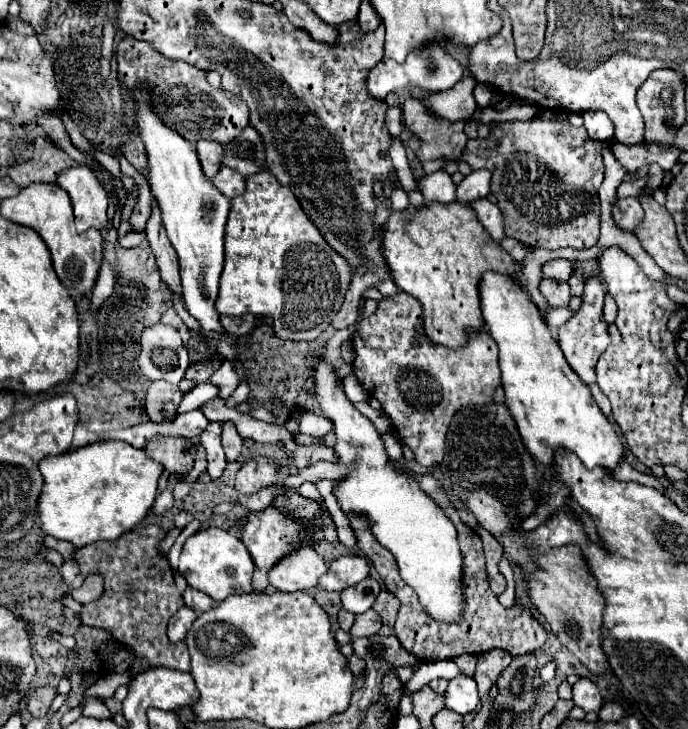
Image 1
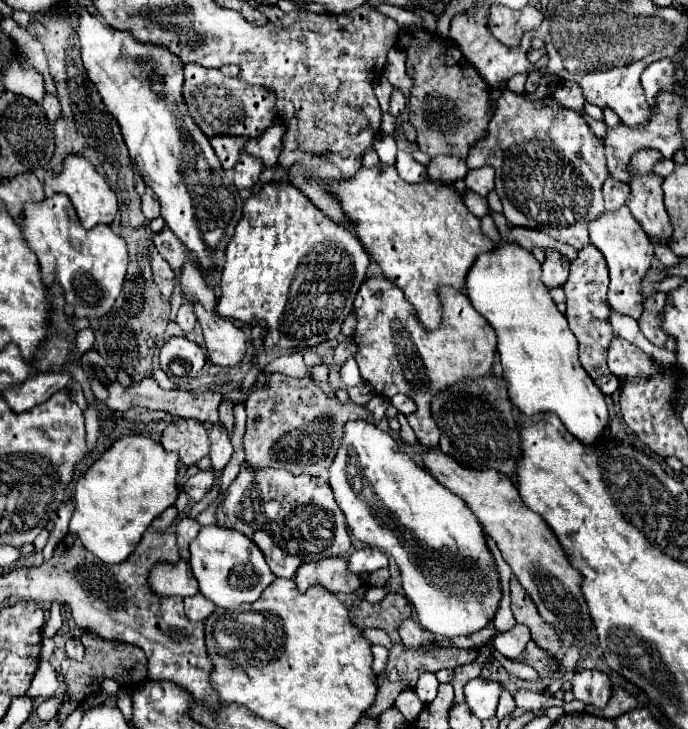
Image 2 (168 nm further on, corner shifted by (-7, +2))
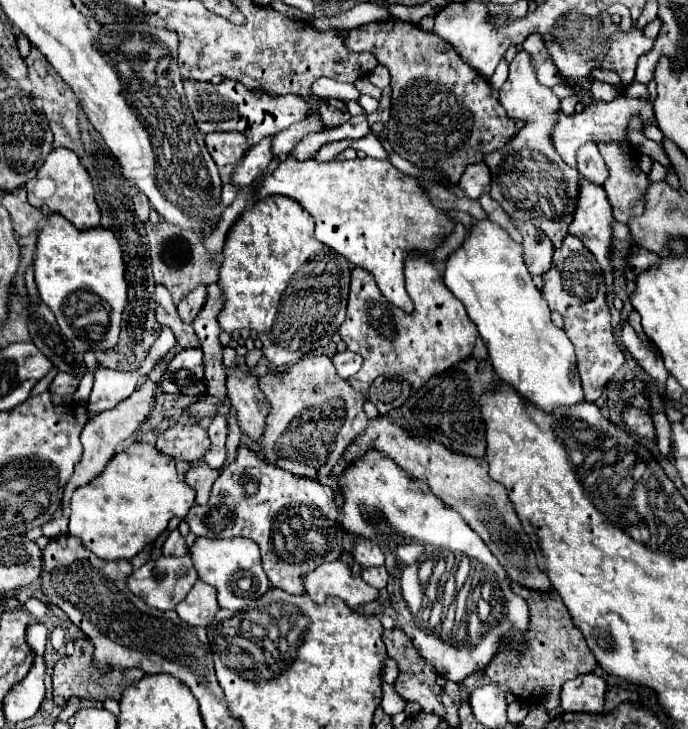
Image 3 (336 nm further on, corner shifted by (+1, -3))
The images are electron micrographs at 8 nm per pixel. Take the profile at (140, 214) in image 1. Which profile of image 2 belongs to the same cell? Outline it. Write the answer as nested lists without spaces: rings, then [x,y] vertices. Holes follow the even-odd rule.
[[[147,189],[145,195],[141,197],[141,211],[143,211],[145,219],[149,219],[149,221],[161,215],[161,213],[159,213],[159,201],[155,199],[155,193],[153,193],[151,189]]]

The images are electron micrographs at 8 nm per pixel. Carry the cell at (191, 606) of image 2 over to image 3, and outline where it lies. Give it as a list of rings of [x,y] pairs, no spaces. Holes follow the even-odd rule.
[[[197,580],[175,610],[179,618],[191,626],[209,626],[215,612],[219,610],[217,592],[209,584],[203,584],[203,580]]]

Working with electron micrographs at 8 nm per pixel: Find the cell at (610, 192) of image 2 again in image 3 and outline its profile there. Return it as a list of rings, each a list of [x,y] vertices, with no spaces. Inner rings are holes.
[[[595,142],[583,144],[583,148],[579,148],[579,152],[577,152],[577,170],[585,178],[603,186],[603,182],[607,178],[607,168],[605,168],[603,158],[599,156],[599,150],[597,150]]]

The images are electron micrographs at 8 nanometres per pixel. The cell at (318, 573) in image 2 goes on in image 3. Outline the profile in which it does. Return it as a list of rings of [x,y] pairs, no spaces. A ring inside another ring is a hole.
[[[343,560],[321,564],[305,576],[303,584],[307,588],[307,594],[319,604],[323,604],[327,596],[337,596],[345,600],[347,606],[357,608],[379,598],[379,592],[367,586],[363,578],[353,576],[351,566]]]

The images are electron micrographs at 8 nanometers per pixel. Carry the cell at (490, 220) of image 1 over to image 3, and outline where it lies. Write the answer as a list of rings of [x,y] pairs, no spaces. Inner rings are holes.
[[[367,134],[367,136],[365,136],[365,138],[361,138],[361,140],[345,140],[345,144],[347,144],[349,148],[363,150],[363,152],[371,154],[373,158],[387,160],[387,152],[385,152],[385,148],[381,146],[381,142],[379,142],[373,134]]]

